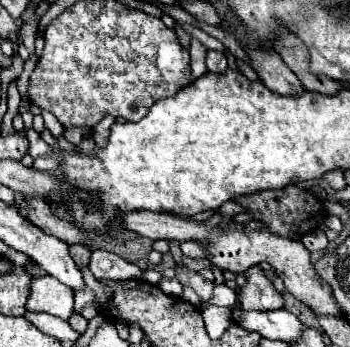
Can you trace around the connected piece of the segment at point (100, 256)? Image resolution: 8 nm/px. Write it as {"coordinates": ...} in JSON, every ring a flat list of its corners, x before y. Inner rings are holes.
{"coordinates":[[94,250,92,260,90,260,90,270,94,278,110,278,110,280,128,280,128,278,140,278,144,270,140,270,136,264,126,262,124,258,104,252,104,250]]}

